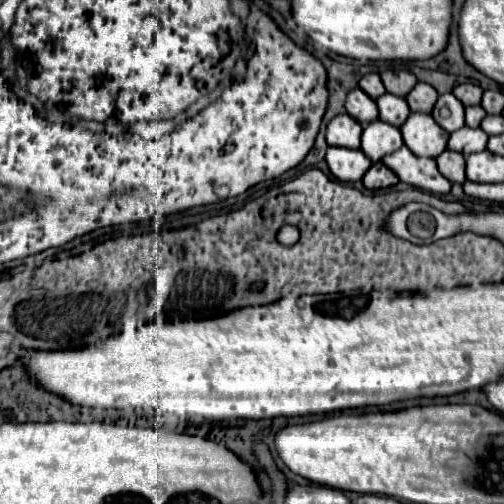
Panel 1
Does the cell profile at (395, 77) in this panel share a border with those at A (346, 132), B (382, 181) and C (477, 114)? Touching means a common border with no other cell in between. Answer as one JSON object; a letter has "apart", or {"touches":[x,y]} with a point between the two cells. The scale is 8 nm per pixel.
{"A":"apart","B":"apart","C":"apart"}

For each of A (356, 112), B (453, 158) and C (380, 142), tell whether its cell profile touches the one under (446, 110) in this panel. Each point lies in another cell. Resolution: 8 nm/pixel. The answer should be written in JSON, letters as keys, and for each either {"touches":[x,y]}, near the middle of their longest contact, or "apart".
{"A":"apart","B":"apart","C":"apart"}

